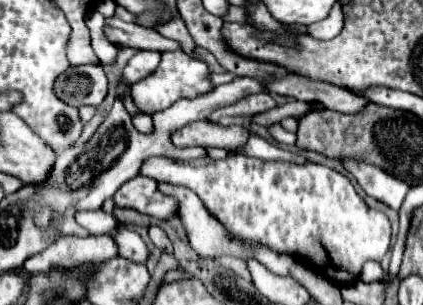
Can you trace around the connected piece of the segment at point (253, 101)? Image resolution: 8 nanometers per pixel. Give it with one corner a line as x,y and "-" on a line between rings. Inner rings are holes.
261,91
261,93
255,93
255,95
247,95
241,101
229,105
229,107
223,107
223,109
213,111
207,117
207,121
219,123
219,119
223,115
231,115
231,117
233,115
239,115
239,117
243,117
243,115
257,115
257,113
265,113
265,111
269,111
273,107
275,107
275,101
271,99
271,95
265,93
265,91

